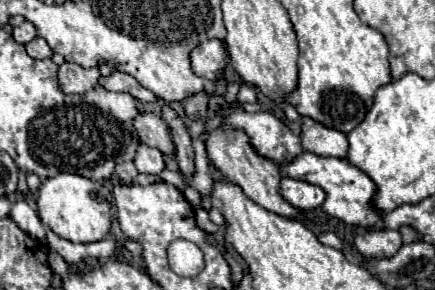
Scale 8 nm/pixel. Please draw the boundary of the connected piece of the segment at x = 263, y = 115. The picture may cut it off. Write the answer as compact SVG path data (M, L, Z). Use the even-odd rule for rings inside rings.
M220 108L226 114L224 128L240 128L250 136L252 146L260 156L268 156L276 164L294 160L302 152L300 138L272 112L242 112Z

